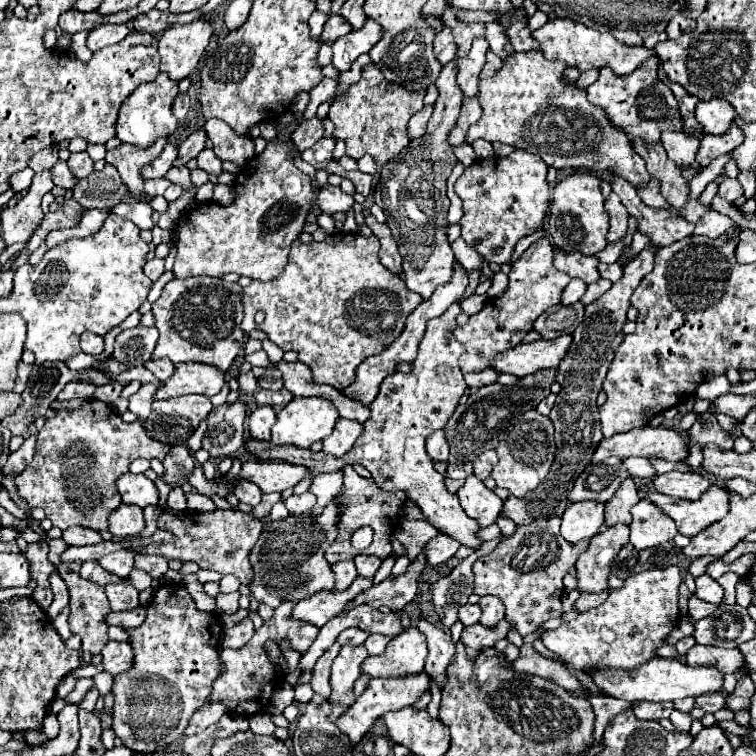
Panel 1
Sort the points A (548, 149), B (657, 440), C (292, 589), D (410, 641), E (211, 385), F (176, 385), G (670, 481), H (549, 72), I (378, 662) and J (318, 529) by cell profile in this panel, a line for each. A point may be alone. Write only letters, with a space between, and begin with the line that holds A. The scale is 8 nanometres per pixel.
A H
B
C J
D I
E F
G

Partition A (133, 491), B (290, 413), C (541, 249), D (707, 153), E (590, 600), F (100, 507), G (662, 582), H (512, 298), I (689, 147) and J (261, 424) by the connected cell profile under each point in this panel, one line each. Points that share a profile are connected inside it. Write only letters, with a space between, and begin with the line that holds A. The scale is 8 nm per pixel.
A
B
C H
D
E
F
G
I
J

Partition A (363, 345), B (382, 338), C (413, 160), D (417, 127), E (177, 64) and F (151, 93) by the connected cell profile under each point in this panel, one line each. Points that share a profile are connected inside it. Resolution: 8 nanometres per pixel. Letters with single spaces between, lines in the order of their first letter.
A B
C
D
E
F

